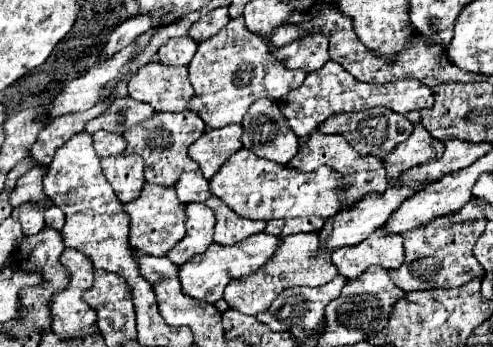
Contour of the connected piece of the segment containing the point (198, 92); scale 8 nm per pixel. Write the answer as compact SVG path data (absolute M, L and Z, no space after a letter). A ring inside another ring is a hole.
M240 16L230 20L216 36L198 44L198 50L188 64L188 78L194 88L188 110L200 114L208 128L220 128L240 124L248 106L260 98L280 100L288 90L294 90L304 82L306 72L284 68L270 52L266 38L258 32L250 32Z

